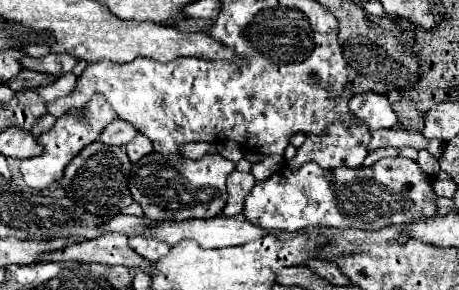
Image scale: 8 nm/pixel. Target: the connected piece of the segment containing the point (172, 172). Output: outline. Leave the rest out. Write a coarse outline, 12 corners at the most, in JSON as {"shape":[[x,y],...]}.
{"shape":[[149,153],[131,195],[149,221],[221,215],[235,163]]}

